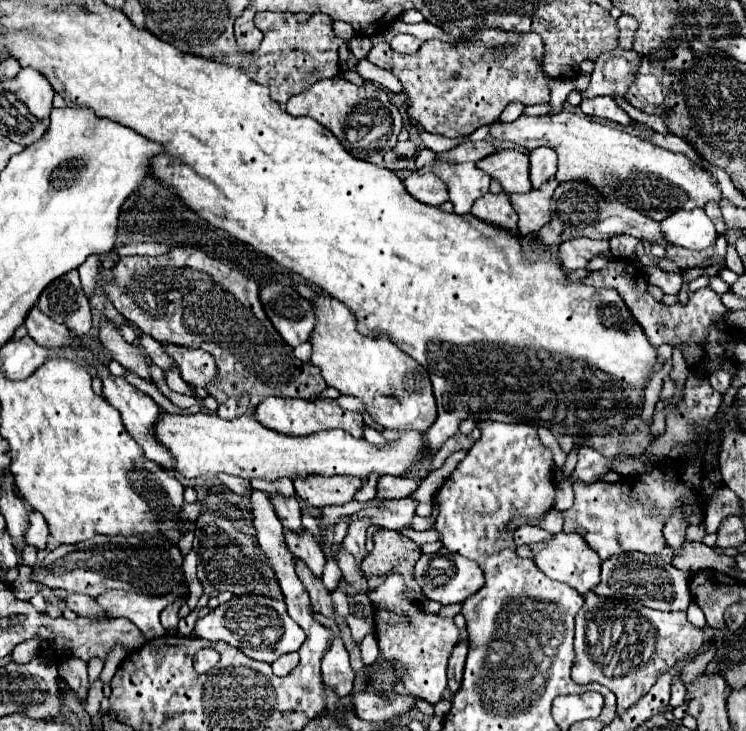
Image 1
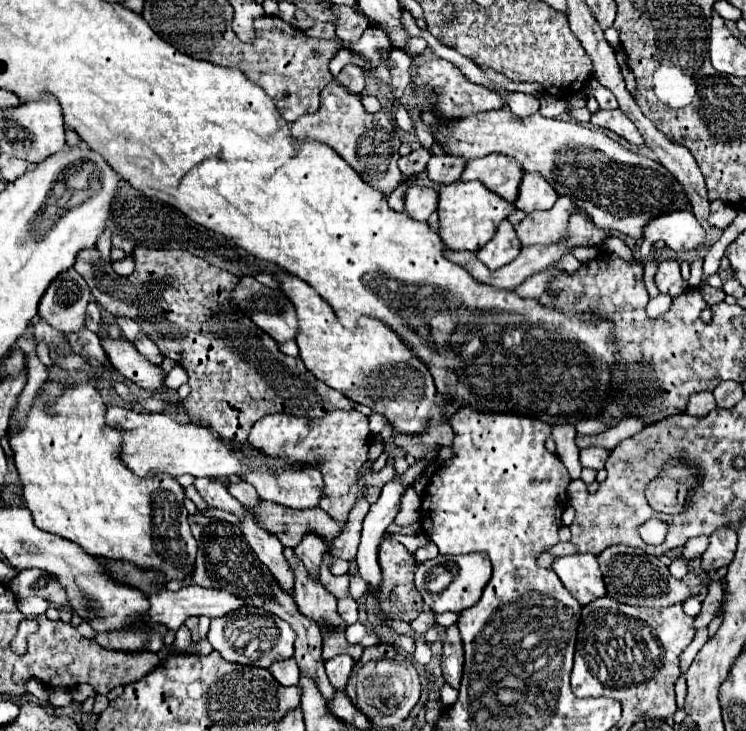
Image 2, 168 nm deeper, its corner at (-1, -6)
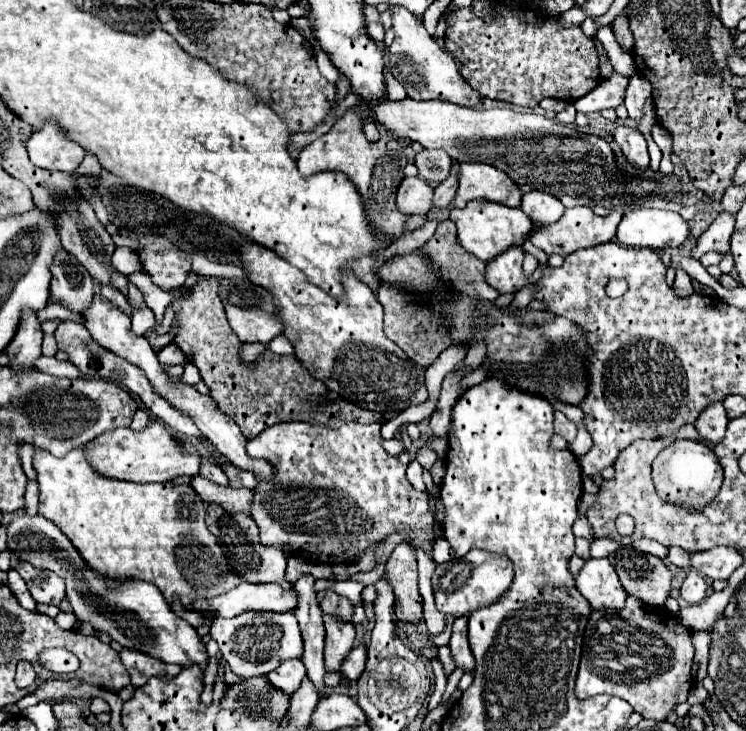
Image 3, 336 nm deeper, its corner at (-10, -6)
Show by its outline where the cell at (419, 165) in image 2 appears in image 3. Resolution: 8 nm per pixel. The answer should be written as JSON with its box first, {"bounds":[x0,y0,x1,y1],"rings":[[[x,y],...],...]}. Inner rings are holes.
{"bounds":[415,150,453,184],"rings":[[[421,150],[415,156],[415,166],[419,168],[419,178],[423,178],[431,184],[443,182],[449,176],[451,164],[453,164],[453,160],[443,150]]]}

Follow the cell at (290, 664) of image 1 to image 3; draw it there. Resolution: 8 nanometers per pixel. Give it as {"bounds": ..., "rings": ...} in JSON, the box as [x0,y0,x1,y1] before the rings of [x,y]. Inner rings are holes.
{"bounds":[267,660,305,696],"rings":[[[285,660],[277,670],[267,674],[271,686],[275,686],[287,696],[291,696],[301,686],[303,678],[305,678],[305,666],[301,660]]]}

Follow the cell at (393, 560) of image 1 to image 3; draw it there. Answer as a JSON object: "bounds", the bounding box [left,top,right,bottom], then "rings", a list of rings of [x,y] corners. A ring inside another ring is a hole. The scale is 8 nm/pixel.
{"bounds":[385,544,423,622],"rings":[[[397,544],[385,564],[385,580],[393,586],[395,616],[401,622],[423,618],[423,598],[417,588],[417,560],[409,544]]]}

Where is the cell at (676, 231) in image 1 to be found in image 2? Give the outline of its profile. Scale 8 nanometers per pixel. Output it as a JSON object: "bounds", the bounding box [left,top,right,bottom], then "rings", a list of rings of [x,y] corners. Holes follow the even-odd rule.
{"bounds":[642,210,706,254],"rings":[[[682,210],[674,214],[664,214],[662,218],[654,218],[654,222],[646,226],[642,238],[646,248],[662,240],[670,250],[680,254],[704,246],[706,232],[692,212]]]}

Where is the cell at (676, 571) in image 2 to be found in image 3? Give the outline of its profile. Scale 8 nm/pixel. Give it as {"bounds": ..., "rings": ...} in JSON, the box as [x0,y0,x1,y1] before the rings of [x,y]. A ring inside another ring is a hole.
{"bounds":[681,570,707,604],"rings":[[[691,570],[681,586],[681,598],[689,604],[699,604],[705,598],[705,592],[707,592],[705,580],[699,574],[695,574],[695,570]]]}

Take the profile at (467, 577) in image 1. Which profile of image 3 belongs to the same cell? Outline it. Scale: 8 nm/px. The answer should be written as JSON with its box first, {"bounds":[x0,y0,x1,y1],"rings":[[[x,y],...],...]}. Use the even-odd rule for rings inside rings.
{"bounds":[431,550,513,618],"rings":[[[471,550],[463,558],[455,558],[451,562],[437,564],[431,582],[433,582],[437,610],[459,618],[459,616],[471,614],[483,606],[497,602],[509,590],[509,586],[513,582],[513,562],[503,554]]]}

